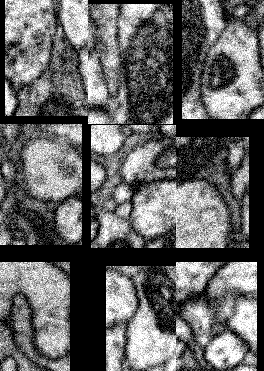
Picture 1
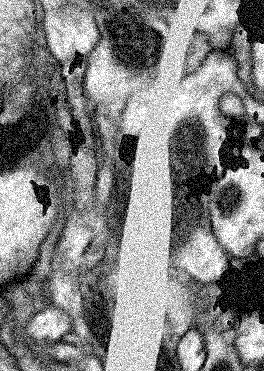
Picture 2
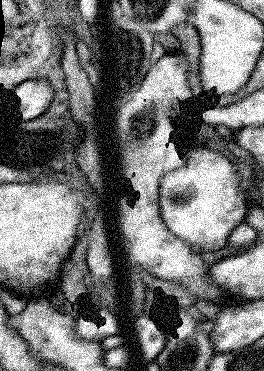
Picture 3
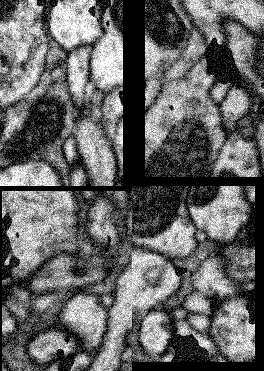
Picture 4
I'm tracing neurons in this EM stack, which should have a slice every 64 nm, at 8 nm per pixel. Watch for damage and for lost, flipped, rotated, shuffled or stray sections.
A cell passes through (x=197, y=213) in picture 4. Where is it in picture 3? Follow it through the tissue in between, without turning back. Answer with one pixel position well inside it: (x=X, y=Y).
(x=204, y=201)

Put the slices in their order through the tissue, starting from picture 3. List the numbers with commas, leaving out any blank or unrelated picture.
3, 2, 1, 4

